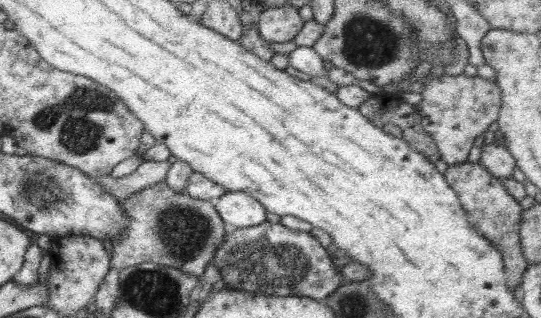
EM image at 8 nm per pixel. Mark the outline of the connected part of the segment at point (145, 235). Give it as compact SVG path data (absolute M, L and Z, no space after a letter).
M164 181L119 200L119 205L130 222L124 234L112 241L111 267L124 269L153 262L200 277L229 229L210 201L192 198L185 192L175 193Z

